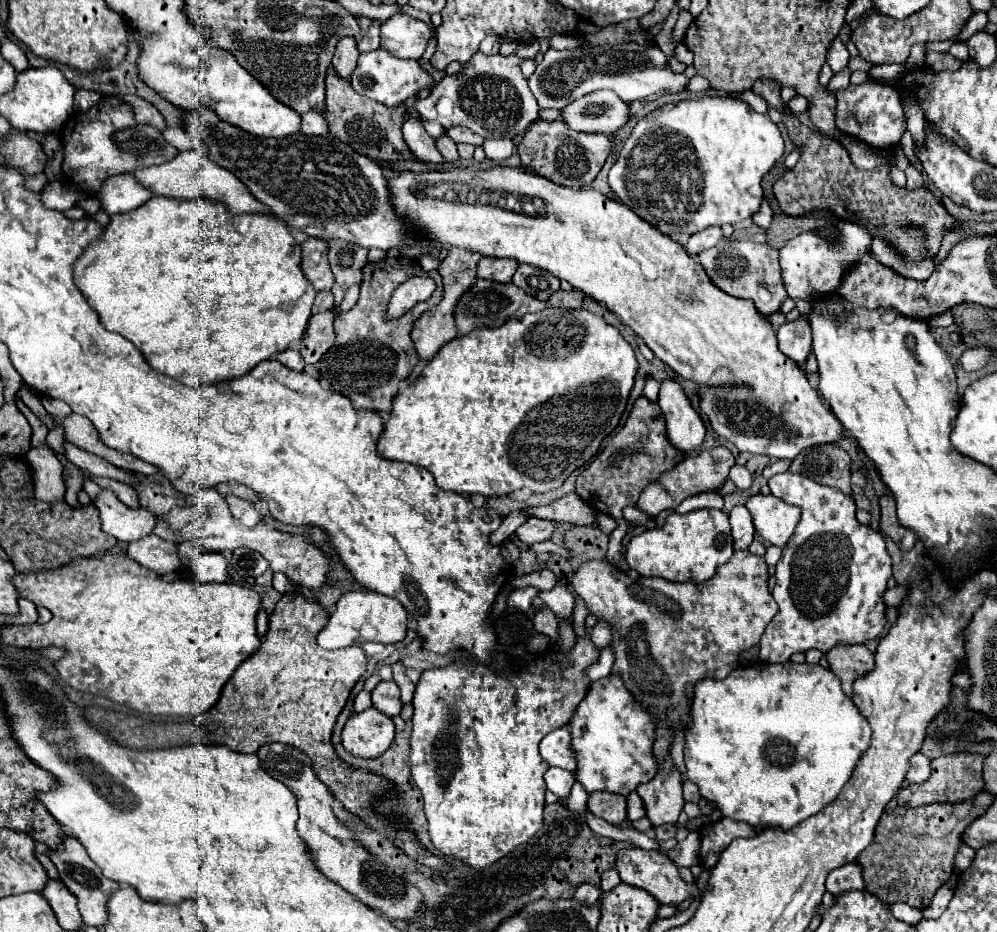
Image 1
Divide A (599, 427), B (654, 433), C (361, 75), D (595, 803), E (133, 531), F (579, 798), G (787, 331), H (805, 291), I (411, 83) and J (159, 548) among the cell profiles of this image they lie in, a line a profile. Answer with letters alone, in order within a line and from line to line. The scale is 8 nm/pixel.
A
B
C I
D
E
F
G
H
J

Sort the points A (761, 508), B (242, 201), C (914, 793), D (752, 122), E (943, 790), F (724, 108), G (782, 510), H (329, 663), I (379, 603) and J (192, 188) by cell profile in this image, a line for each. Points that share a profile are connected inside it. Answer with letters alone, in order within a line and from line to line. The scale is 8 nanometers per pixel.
A G
B J
C E
D F
H
I

